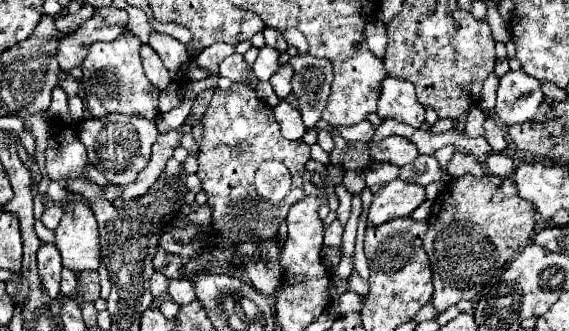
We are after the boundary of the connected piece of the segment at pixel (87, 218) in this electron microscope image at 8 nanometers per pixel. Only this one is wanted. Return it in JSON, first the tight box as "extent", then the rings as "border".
{"extent":[55,201,100,273],"border":[[[71,201],[55,231],[55,239],[63,267],[81,273],[100,266],[100,235],[95,215],[87,203]]]}

